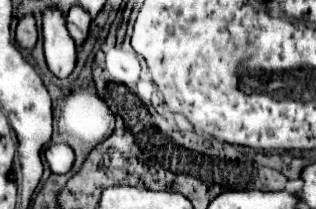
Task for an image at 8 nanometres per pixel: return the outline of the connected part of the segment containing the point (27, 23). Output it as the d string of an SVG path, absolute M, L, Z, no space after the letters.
M24 16L16 26L16 44L24 50L32 50L38 42L38 28L34 16Z

